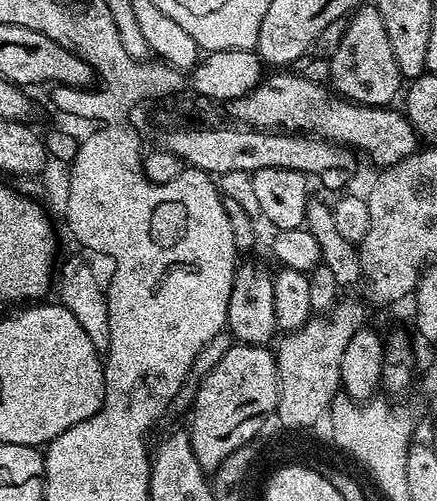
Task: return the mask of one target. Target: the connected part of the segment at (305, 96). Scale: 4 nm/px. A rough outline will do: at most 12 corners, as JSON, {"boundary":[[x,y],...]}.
{"boundary":[[290,70],[229,101],[239,125],[309,134],[379,169],[419,151],[394,106]]}

